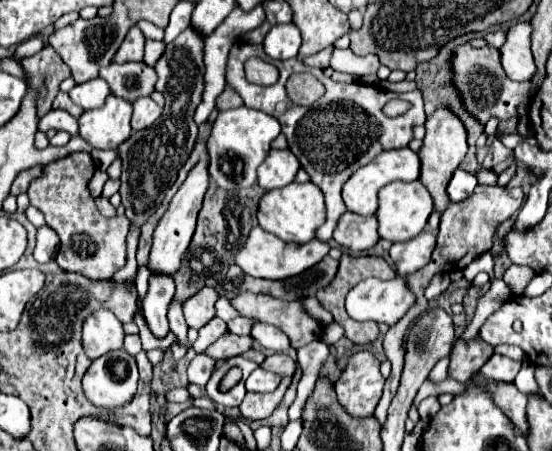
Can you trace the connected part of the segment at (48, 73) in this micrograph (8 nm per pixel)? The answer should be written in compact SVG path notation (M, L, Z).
M45 46L41 52L21 60L21 64L29 74L33 88L39 91L37 113L43 116L51 110L51 102L59 94L59 84L71 76L71 70L51 46Z

